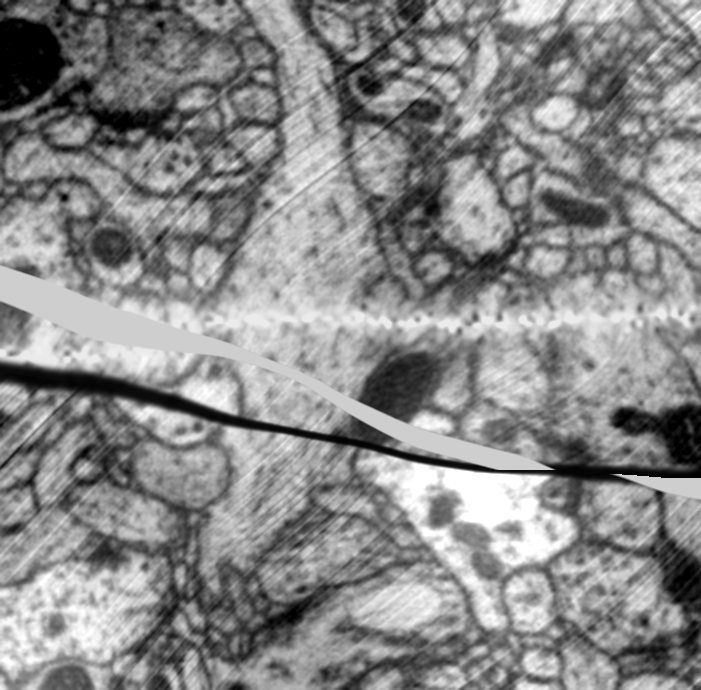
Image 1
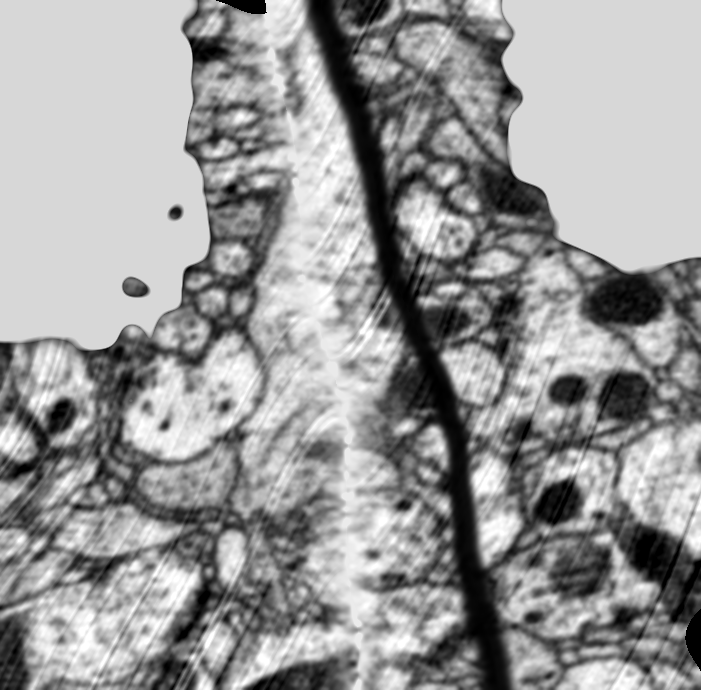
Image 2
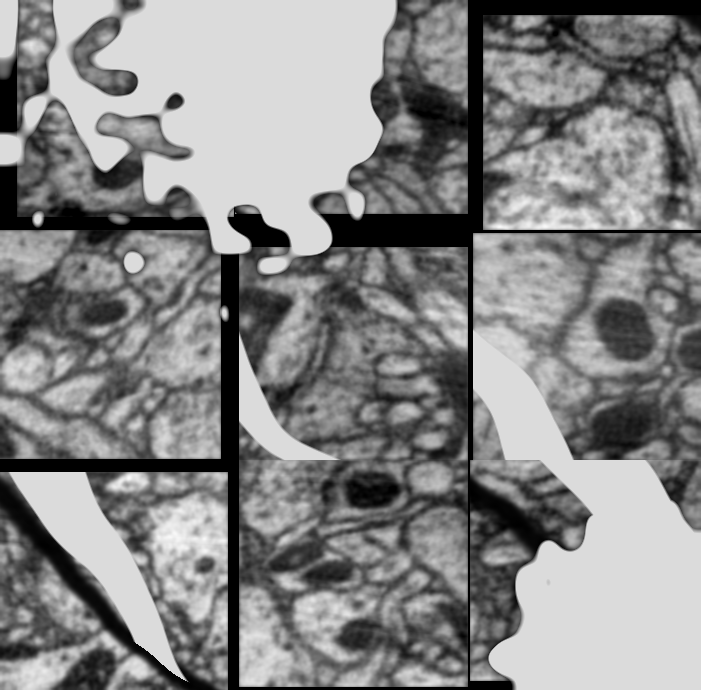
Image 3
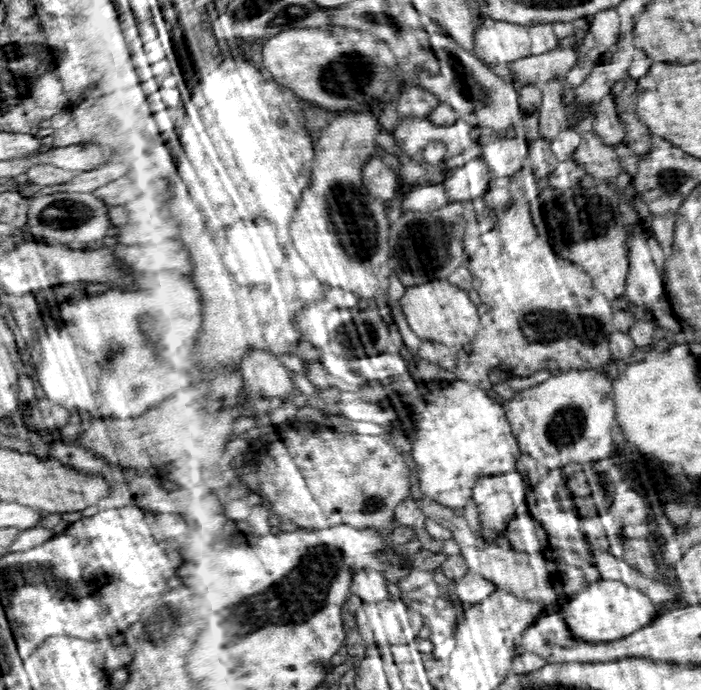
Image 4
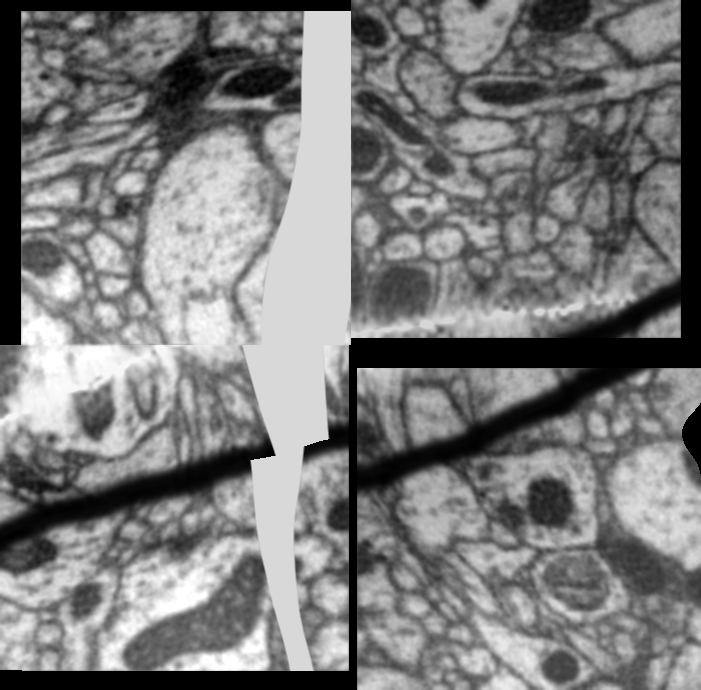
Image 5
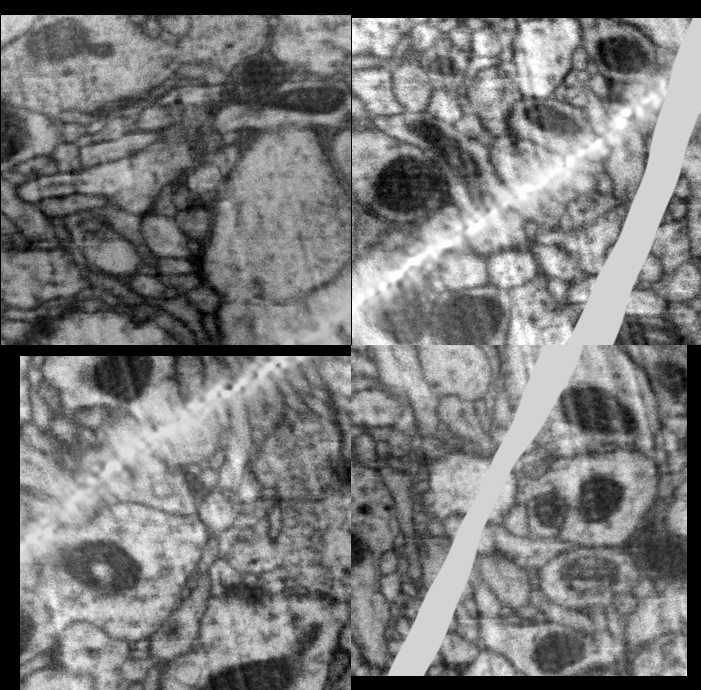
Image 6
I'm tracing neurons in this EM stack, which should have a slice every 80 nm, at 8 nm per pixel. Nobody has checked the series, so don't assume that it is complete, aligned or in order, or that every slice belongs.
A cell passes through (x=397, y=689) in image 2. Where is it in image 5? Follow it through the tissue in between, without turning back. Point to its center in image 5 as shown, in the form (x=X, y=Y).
(x=331, y=594)

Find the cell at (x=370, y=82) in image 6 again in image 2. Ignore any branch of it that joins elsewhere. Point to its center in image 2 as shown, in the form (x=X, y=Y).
(x=381, y=72)

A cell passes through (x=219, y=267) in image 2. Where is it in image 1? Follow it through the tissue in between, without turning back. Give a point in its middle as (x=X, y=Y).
(x=206, y=267)

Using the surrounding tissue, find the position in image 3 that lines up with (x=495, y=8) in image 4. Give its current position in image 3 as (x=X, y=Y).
(x=25, y=328)

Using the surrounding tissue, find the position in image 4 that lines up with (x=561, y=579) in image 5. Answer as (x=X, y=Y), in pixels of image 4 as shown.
(x=567, y=494)

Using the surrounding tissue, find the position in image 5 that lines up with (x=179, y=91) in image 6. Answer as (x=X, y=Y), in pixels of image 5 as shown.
(x=90, y=112)

